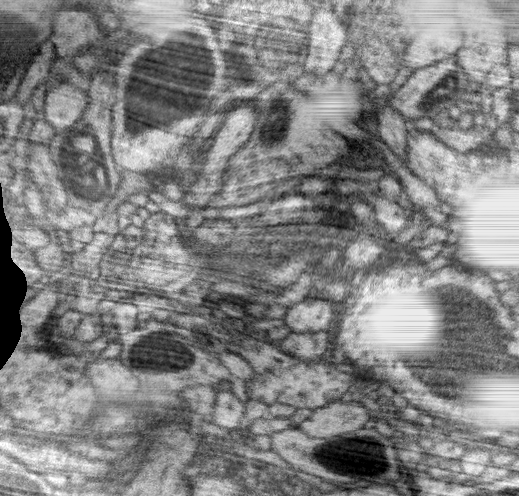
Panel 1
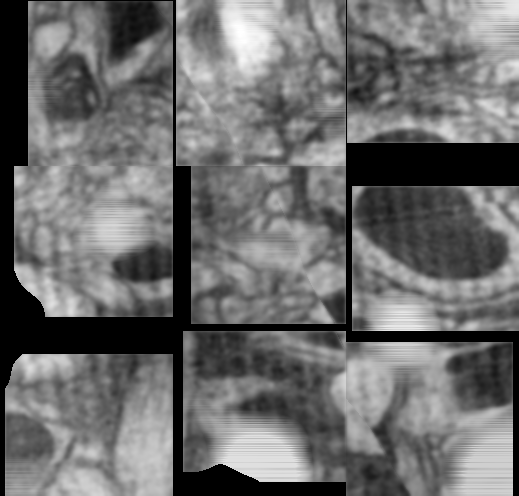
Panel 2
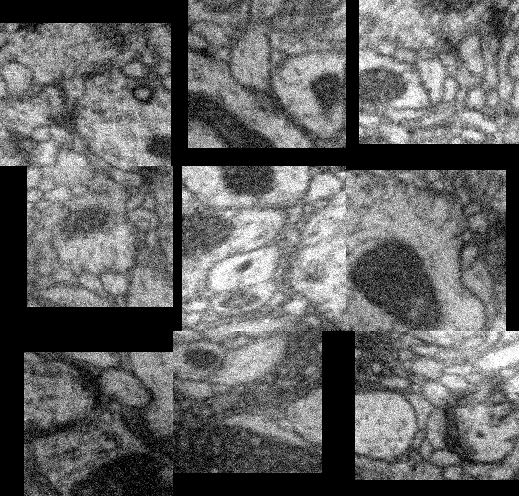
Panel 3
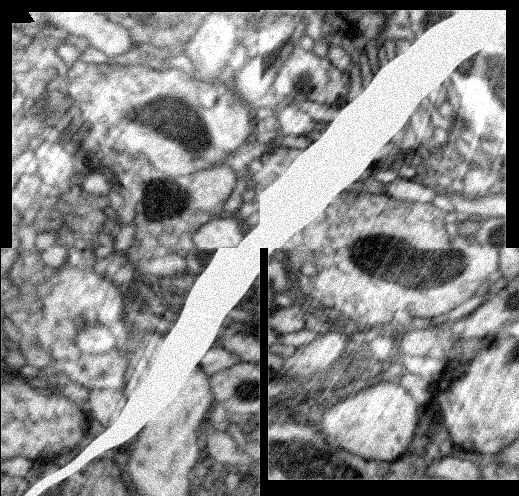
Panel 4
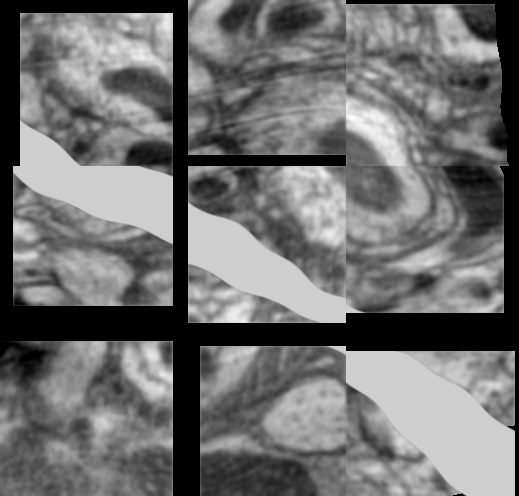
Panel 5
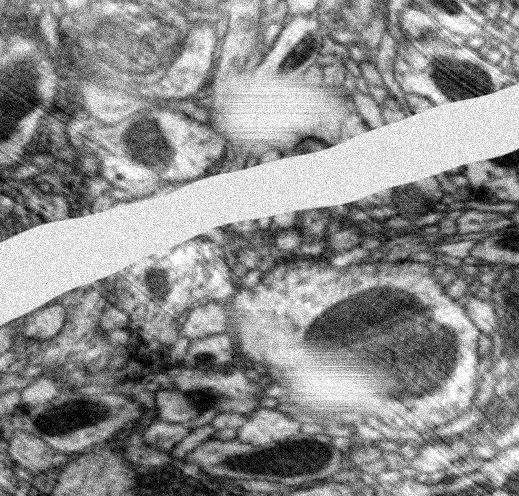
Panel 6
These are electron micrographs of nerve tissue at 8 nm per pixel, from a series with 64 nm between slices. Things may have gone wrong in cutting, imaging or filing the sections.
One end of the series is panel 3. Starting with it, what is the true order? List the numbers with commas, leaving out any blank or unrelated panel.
3, 5, 4, 6, 2, 1

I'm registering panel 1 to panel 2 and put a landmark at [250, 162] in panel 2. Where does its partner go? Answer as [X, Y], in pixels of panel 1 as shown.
[308, 300]

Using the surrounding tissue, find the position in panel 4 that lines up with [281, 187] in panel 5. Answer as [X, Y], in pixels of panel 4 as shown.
[323, 292]

